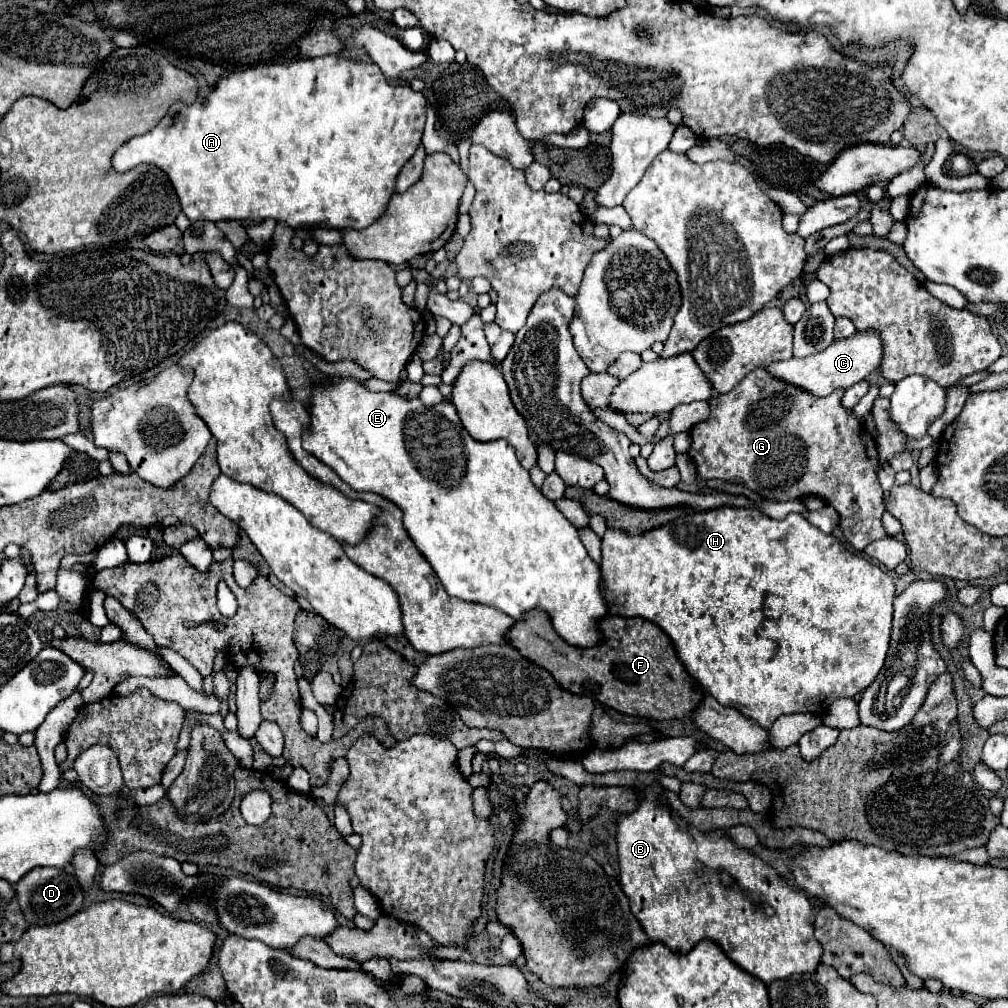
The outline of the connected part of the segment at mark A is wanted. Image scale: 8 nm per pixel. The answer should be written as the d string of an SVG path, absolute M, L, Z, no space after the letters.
M325 55L317 59L299 59L291 63L273 63L273 65L261 65L261 67L251 67L245 71L229 73L217 83L217 87L207 95L207 99L201 97L201 101L193 105L175 103L169 109L167 117L153 131L133 137L129 143L117 149L113 157L113 169L129 171L139 163L159 165L169 175L179 195L183 213L191 221L229 221L229 219L263 221L271 217L275 221L287 221L287 225L293 229L313 227L313 225L341 229L341 231L343 229L365 229L385 215L387 203L391 195L395 193L397 173L421 145L425 119L427 119L427 97L421 91L413 91L409 85L387 83L377 65L357 65L357 61L349 61L337 55Z

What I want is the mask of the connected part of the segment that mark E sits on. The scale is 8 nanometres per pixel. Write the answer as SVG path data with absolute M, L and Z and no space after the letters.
M351 377L341 379L339 385L329 383L329 385L315 387L311 391L309 415L311 415L309 427L301 435L305 451L309 451L317 459L321 459L325 465L329 465L353 489L357 489L357 491L373 491L373 493L393 501L403 511L403 525L405 525L409 537L413 539L415 547L429 561L429 565L433 567L433 571L437 573L439 581L443 583L443 587L447 589L447 593L451 597L459 597L459 599L465 599L465 601L471 601L471 603L485 603L485 605L497 607L499 611L505 611L515 621L523 619L525 611L529 611L533 607L541 607L541 609L545 609L551 615L555 631L559 631L559 635L567 643L579 645L579 647L589 647L589 643L597 643L597 635L593 635L593 619L599 619L601 615L607 613L605 601L603 601L601 591L599 591L599 577L601 577L599 565L587 555L587 551L585 551L585 547L583 547L583 543L579 539L579 531L565 519L565 515L555 507L555 503L549 501L531 483L529 471L521 467L519 459L515 457L515 449L509 443L505 443L505 441L489 441L489 443L475 441L465 431L465 427L461 425L459 415L455 411L455 405L449 403L449 401L441 401L437 405L425 407L419 397L405 399L399 393L371 393L363 385L363 381L351 379Z

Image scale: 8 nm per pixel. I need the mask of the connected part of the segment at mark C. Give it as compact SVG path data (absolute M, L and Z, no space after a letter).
M855 333L849 339L831 343L825 351L821 351L817 355L809 355L805 359L791 357L787 361L771 363L765 369L771 377L785 381L785 383L791 383L799 389L805 389L805 391L813 393L813 397L827 397L837 387L849 389L851 385L863 381L869 373L877 371L881 355L883 355L883 347L881 347L881 337L877 337L877 333Z

